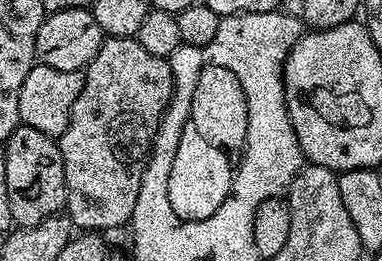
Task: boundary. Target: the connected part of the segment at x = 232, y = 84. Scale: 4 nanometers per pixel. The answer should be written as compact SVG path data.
M208 46L198 50L198 77L194 77L194 89L190 89L186 119L196 121L198 137L226 157L226 173L236 179L242 177L242 165L246 165L246 153L250 153L250 93L246 93L242 77L230 65L222 65L222 61L210 57Z

